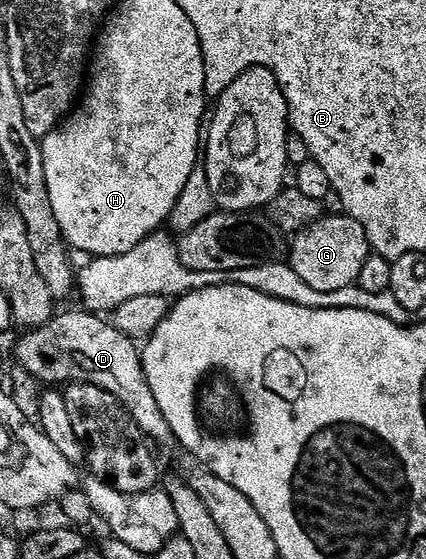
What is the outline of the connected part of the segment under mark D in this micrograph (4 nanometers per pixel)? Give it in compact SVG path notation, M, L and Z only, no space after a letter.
M78 309L54 314L53 318L42 325L24 332L25 335L17 343L17 363L33 379L38 379L45 385L68 385L74 383L90 383L103 389L113 396L116 402L129 408L130 412L153 411L157 402L155 397L147 393L145 386L145 370L141 364L142 352L134 340L114 327L108 318L100 314Z

